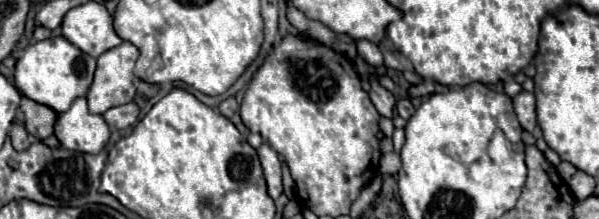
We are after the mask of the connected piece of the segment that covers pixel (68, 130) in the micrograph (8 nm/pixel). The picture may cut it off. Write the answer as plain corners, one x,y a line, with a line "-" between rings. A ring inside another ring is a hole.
77,98
71,108
59,114
55,124
55,136
67,150
99,154
109,140
109,126
103,116
87,110
87,100

